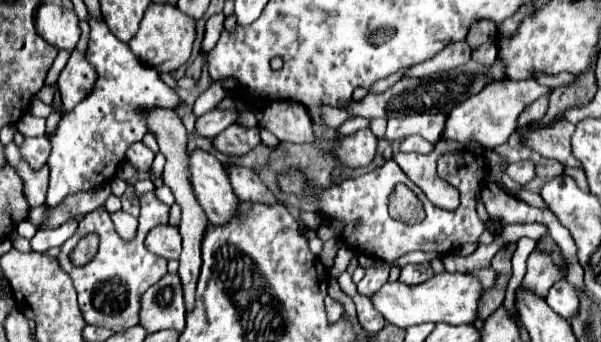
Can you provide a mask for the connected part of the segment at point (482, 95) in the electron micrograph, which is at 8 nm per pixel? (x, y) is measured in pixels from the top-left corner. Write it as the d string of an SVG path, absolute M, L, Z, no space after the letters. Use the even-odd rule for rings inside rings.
M501 80L501 82L491 82L475 94L473 98L461 102L461 106L455 106L449 112L449 120L443 130L443 140L453 140L459 142L463 148L469 146L469 142L479 142L487 148L495 148L503 144L511 132L517 130L517 116L523 112L525 106L529 106L533 100L551 94L553 88L541 86L539 82L533 80L521 80L521 82L511 82L511 80Z

